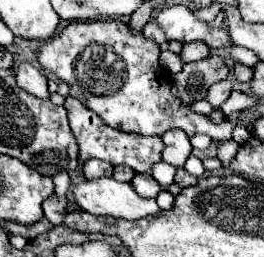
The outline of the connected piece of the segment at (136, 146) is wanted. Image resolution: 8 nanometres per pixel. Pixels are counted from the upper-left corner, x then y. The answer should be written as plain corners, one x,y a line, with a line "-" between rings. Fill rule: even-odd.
71,95
65,99
65,109
69,113
71,131
79,145
79,161
81,163
85,163
89,159
103,159
103,161
109,161
111,165
127,165
135,173
149,175
153,165
157,161
161,161
161,151
163,151
161,137
145,137
145,135
137,135
137,133
117,131
117,129
109,127
97,113
93,113
89,107
85,107
81,101
77,101

